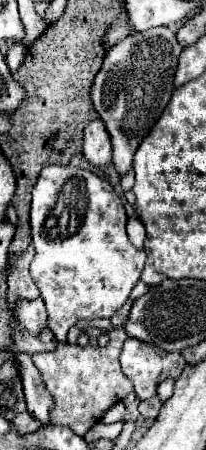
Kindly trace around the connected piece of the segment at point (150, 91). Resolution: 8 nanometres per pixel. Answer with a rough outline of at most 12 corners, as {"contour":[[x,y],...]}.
{"contour":[[166,26],[106,52],[90,100],[118,174],[168,106],[180,52]]}

